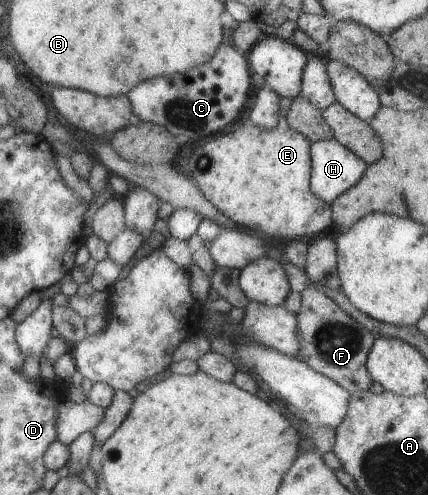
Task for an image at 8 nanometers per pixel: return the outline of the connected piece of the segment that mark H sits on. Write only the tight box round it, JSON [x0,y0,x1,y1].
[311,138,367,202]

